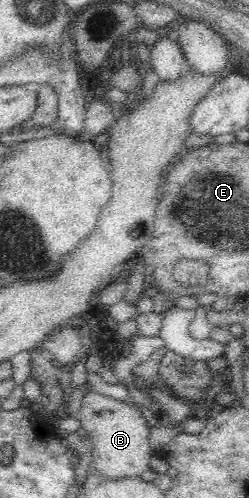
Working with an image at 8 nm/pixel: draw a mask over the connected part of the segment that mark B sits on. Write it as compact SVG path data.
M91 390L82 396L77 419L91 438L91 466L102 479L115 481L136 478L149 469L150 459L154 456L148 445L148 434L151 430L142 417L140 407L129 405L126 401L116 401Z

